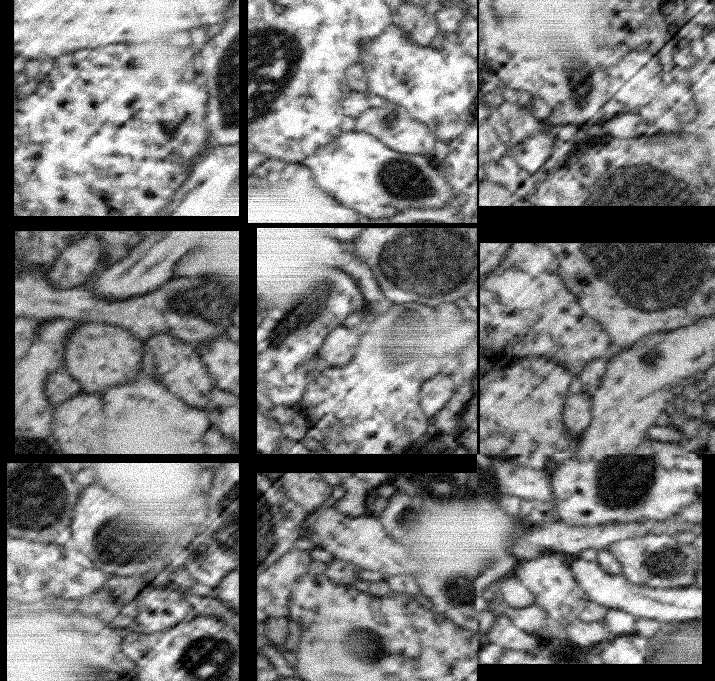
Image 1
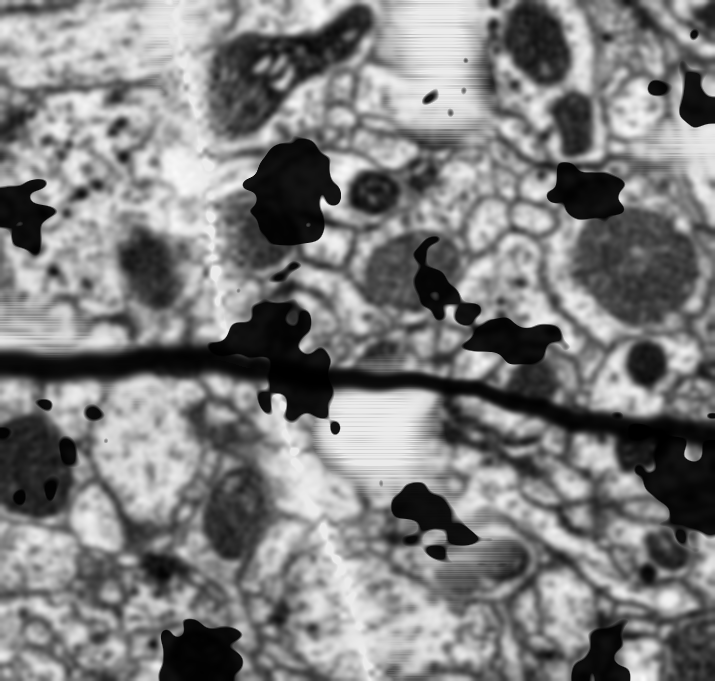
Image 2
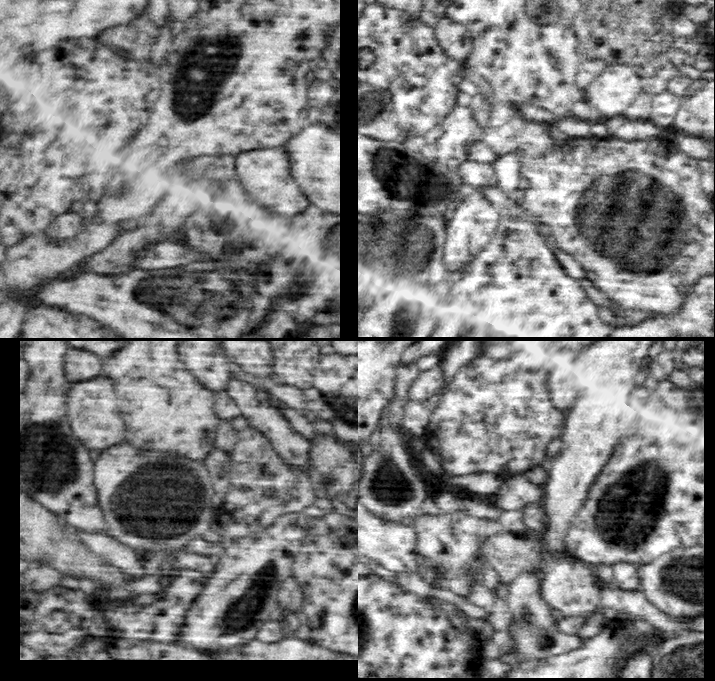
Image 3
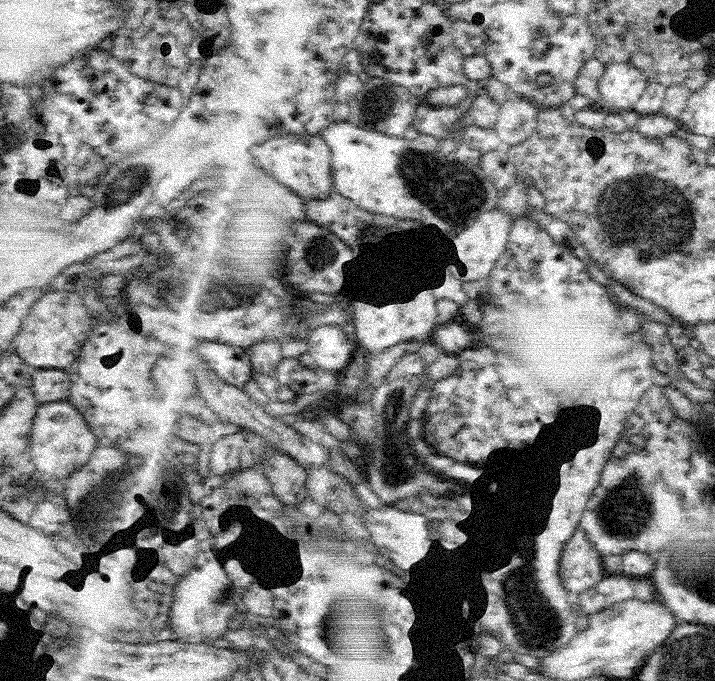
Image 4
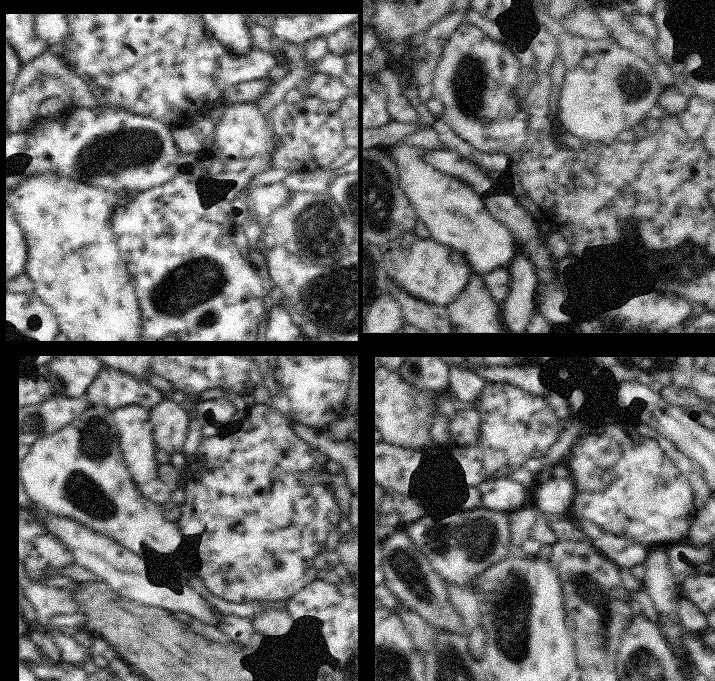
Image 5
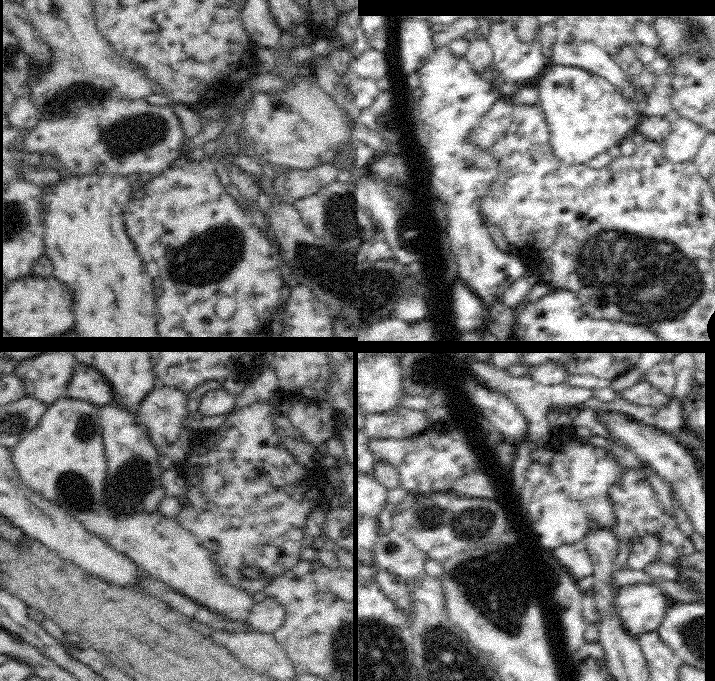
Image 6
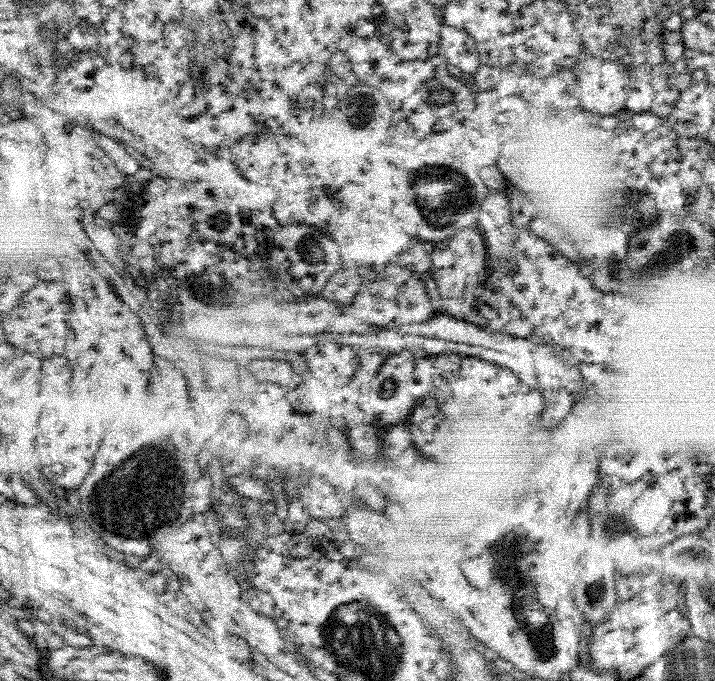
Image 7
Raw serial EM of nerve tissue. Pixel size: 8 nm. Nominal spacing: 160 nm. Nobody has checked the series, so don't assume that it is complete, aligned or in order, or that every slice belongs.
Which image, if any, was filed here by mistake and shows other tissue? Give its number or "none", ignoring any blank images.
none

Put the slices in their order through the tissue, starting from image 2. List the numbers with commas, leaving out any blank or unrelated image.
2, 1, 3, 4, 7, 6, 5

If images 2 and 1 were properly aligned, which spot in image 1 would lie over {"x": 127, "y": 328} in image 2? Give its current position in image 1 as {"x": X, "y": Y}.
{"x": 142, "y": 289}

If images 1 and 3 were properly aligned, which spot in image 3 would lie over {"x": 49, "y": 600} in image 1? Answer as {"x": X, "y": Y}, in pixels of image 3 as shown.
{"x": 73, "y": 576}

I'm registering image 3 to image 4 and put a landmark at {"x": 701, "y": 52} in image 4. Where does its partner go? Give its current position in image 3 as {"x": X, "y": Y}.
{"x": 687, "y": 50}

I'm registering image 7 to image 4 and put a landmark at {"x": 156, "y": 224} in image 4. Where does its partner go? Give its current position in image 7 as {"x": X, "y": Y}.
{"x": 150, "y": 214}

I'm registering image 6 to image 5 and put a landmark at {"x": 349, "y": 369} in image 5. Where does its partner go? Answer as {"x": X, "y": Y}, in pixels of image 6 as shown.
{"x": 345, "y": 360}

